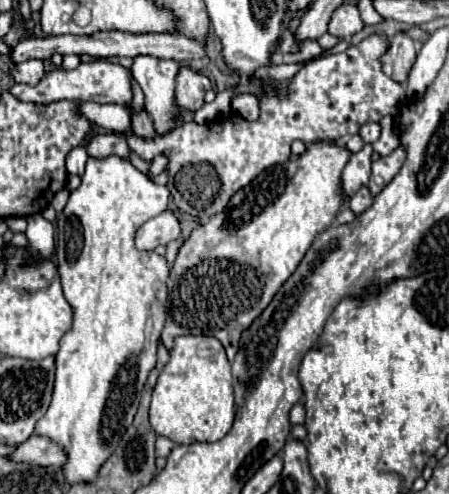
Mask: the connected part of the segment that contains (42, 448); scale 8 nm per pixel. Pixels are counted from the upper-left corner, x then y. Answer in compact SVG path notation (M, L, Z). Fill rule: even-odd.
M32 435L14 451L12 459L42 467L62 467L62 463L66 463L66 453L58 447L58 443L50 443L44 435Z

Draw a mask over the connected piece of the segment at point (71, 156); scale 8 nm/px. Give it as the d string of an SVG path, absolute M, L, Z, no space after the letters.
M72 149L66 157L66 169L70 175L80 175L82 177L82 171L84 171L84 165L88 161L88 153L84 149Z

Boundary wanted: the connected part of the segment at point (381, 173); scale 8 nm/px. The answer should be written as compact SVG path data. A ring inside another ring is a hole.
M398 147L388 157L380 157L378 161L372 163L372 177L368 183L368 189L372 195L378 195L394 179L394 175L400 171L404 159L406 159L406 151L404 151L404 147Z

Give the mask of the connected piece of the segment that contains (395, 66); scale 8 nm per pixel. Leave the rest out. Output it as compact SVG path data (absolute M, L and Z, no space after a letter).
M398 33L390 39L390 49L382 57L382 69L392 79L406 81L414 61L416 61L414 41L406 33Z

